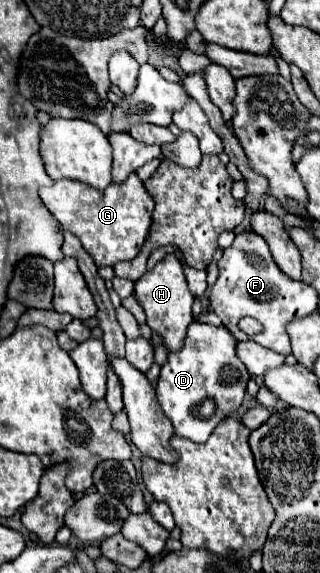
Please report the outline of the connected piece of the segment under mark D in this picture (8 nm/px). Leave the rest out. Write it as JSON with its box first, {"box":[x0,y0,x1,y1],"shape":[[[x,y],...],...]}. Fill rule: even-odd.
{"box":[155,322,249,442],"shape":[[[193,322],[187,330],[183,348],[179,352],[169,352],[167,362],[161,366],[155,390],[161,410],[173,422],[177,436],[189,438],[193,442],[205,442],[215,430],[215,426],[241,406],[249,382],[249,372],[245,370],[243,362],[235,356],[235,346],[237,340],[223,326],[215,328],[209,324]],[[225,366],[235,370],[235,380],[223,378]],[[207,400],[215,404],[211,416],[201,414],[201,408]]]}

